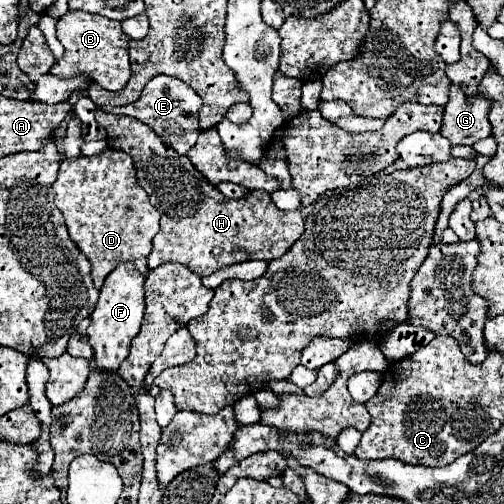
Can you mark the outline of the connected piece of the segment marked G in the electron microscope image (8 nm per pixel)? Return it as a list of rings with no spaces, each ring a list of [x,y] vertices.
[[[451,85],[449,103],[443,113],[441,135],[451,143],[473,145],[479,139],[491,135],[491,123],[487,119],[493,101],[479,93],[477,97],[465,97],[465,89]]]

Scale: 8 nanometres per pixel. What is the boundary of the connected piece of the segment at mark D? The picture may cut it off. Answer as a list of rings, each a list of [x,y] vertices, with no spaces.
[[[107,147],[101,155],[65,159],[61,163],[57,181],[53,183],[53,191],[55,205],[63,213],[69,237],[77,247],[81,247],[81,253],[85,253],[91,263],[91,277],[97,289],[101,289],[105,277],[121,263],[133,263],[143,273],[143,277],[149,273],[147,257],[151,253],[151,239],[159,233],[159,211],[149,203],[147,193],[137,183],[133,161],[129,155]]]

